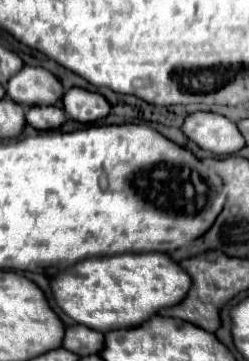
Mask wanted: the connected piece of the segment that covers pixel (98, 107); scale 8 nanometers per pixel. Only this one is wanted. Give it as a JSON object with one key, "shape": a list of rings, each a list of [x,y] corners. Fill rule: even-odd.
{"shape":[[[69,88],[63,94],[63,110],[69,118],[77,122],[95,122],[109,114],[109,102],[95,92],[87,92],[83,88]]]}

